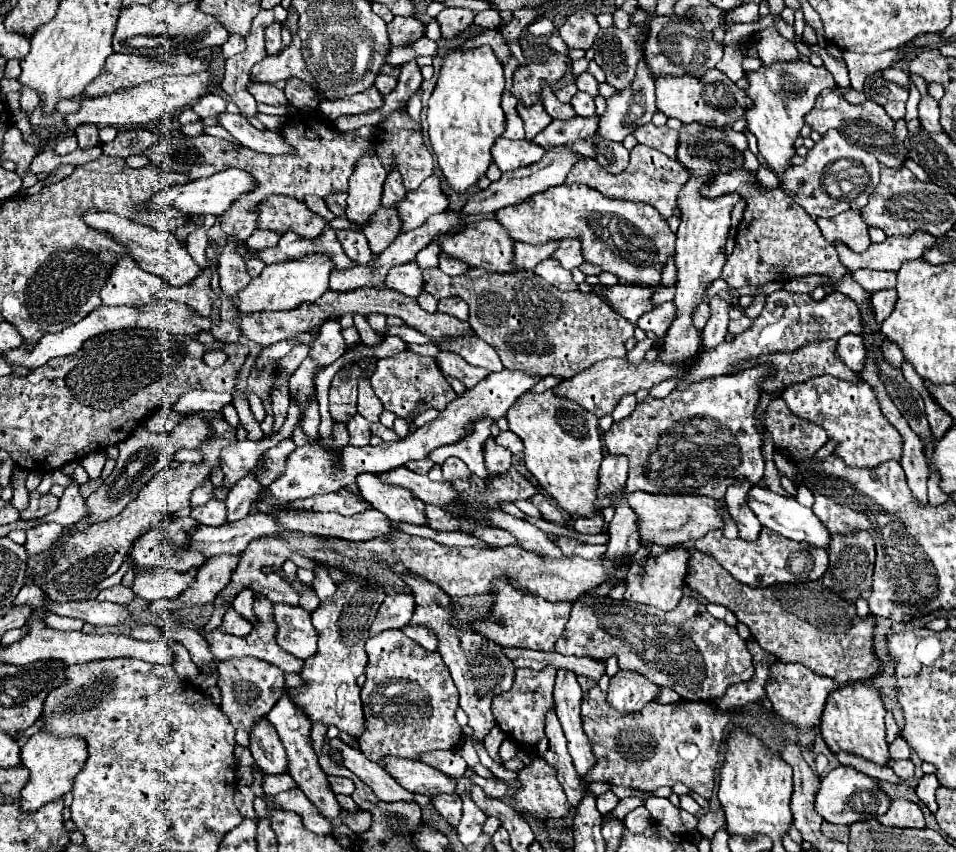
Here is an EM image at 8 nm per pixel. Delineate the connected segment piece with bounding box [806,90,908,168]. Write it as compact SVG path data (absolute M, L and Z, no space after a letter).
M836 90L828 92L828 108L812 108L806 114L806 124L812 126L812 130L816 130L818 134L826 134L830 128L836 128L850 144L872 152L878 162L882 166L888 168L902 168L904 162L908 160L908 148L898 142L898 138L894 136L894 120L884 112L884 108L872 100L866 100L864 104L850 104L844 100L842 94L838 94Z

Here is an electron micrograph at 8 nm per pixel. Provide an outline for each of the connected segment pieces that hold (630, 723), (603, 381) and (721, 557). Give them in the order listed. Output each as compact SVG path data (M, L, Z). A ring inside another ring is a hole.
M592 688L582 702L582 728L588 734L596 758L594 768L586 772L586 782L608 782L644 792L682 782L710 800L718 748L730 718L730 712L720 714L720 710L708 702L686 700L680 704L650 702L642 712L620 714L606 704L604 692Z
M608 358L608 360L602 360L594 366L590 366L586 372L560 382L560 386L554 388L554 392L558 392L560 396L566 396L568 400L574 400L576 404L584 406L588 412L602 418L606 414L612 414L620 396L634 394L640 388L650 390L652 386L660 384L662 380L684 376L686 372L688 372L688 364L682 364L682 366L680 364L662 364L662 360L658 360L658 358L654 362L642 360L640 364L630 364L626 358Z
M762 528L760 538L756 542L746 542L742 538L726 540L722 530L710 530L704 538L694 542L704 554L710 554L722 564L736 580L748 586L772 586L772 584L794 584L794 582L810 582L820 580L828 568L828 550L814 548L812 544L798 544L794 540L786 540L768 528Z

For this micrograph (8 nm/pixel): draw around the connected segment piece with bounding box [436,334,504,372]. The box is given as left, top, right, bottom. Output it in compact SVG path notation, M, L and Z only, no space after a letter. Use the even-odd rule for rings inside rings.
M474 334L460 336L460 338L446 338L446 340L440 340L436 346L440 348L440 352L452 352L464 358L468 364L482 366L488 372L500 372L504 368L496 350Z

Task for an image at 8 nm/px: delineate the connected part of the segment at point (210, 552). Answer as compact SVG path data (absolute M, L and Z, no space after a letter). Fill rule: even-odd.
M250 514L238 522L224 524L222 528L212 526L198 526L190 540L202 548L202 554L206 558L220 556L220 554L240 554L246 544L250 544L254 538L270 536L278 532L278 524L274 516L268 514Z

